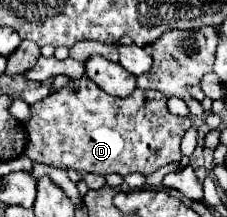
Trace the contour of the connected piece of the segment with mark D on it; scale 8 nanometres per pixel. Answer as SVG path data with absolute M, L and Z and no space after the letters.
M83 77L69 81L59 91L31 105L31 117L25 121L25 155L33 163L45 163L81 173L141 173L151 175L163 165L181 161L181 139L191 127L189 117L171 115L167 97L159 91L135 89L131 97L111 97L95 81Z

